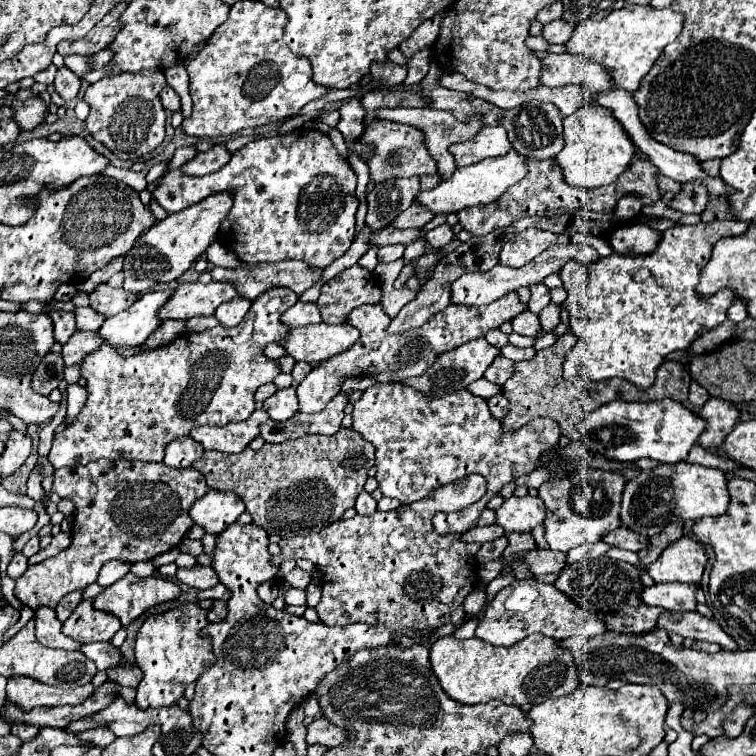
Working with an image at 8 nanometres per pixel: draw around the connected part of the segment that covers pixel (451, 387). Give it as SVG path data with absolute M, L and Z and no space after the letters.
M484 338L480 340L470 340L450 352L444 352L436 364L432 366L432 370L428 370L426 374L418 376L418 378L412 378L412 380L406 380L406 386L412 386L420 392L424 392L426 396L444 396L448 392L456 392L456 390L462 390L466 388L468 384L472 384L474 380L482 378L484 370L494 362L494 358L500 354L500 350L492 344L488 344Z

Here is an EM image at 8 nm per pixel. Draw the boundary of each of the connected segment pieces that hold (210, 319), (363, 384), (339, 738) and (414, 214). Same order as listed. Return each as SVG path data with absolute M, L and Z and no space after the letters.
M194 316L190 320L186 320L186 330L188 332L202 332L208 328L214 328L218 324L218 320L214 316Z
M348 378L344 384L342 384L342 390L344 394L352 394L352 392L364 392L366 388L370 388L374 384L372 378Z
M314 718L314 722L306 728L306 744L324 744L328 748L342 744L344 740L348 740L348 734L344 734L342 728L334 726L332 722L328 722L326 718Z
M412 204L404 214L400 214L392 226L394 228L422 228L426 226L430 220L434 218L434 214L430 210L424 210L424 206Z

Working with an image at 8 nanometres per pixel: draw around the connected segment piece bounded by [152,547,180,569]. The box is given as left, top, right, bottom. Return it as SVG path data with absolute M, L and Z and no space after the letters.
M175 547L172 550L165 552L164 554L156 556L156 558L152 560L152 564L154 564L156 569L158 569L160 566L173 563L174 560L176 560L178 557L178 554L180 554L180 550Z

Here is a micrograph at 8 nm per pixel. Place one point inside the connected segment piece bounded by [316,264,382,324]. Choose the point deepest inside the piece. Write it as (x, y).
(355, 286)

